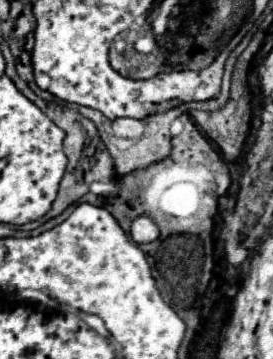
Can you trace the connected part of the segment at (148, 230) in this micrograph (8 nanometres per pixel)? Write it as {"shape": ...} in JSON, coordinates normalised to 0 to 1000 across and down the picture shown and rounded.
{"shape":[[[505,602],[484,618],[476,657],[498,680],[527,680],[527,674],[564,674],[586,657],[586,646],[579,646],[579,630],[542,602]]]}

